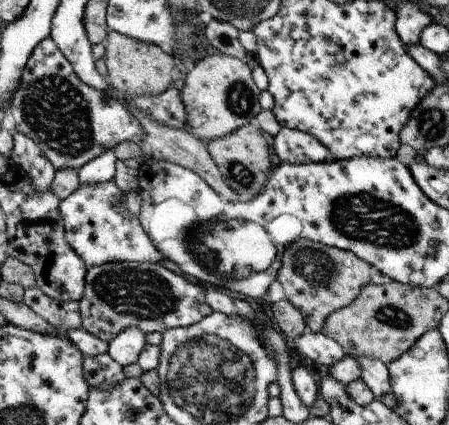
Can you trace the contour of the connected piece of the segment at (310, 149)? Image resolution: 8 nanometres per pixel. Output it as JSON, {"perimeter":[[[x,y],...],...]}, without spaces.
{"perimeter":[[[282,127],[273,139],[274,154],[281,163],[298,165],[334,160],[329,150],[309,133]]]}

